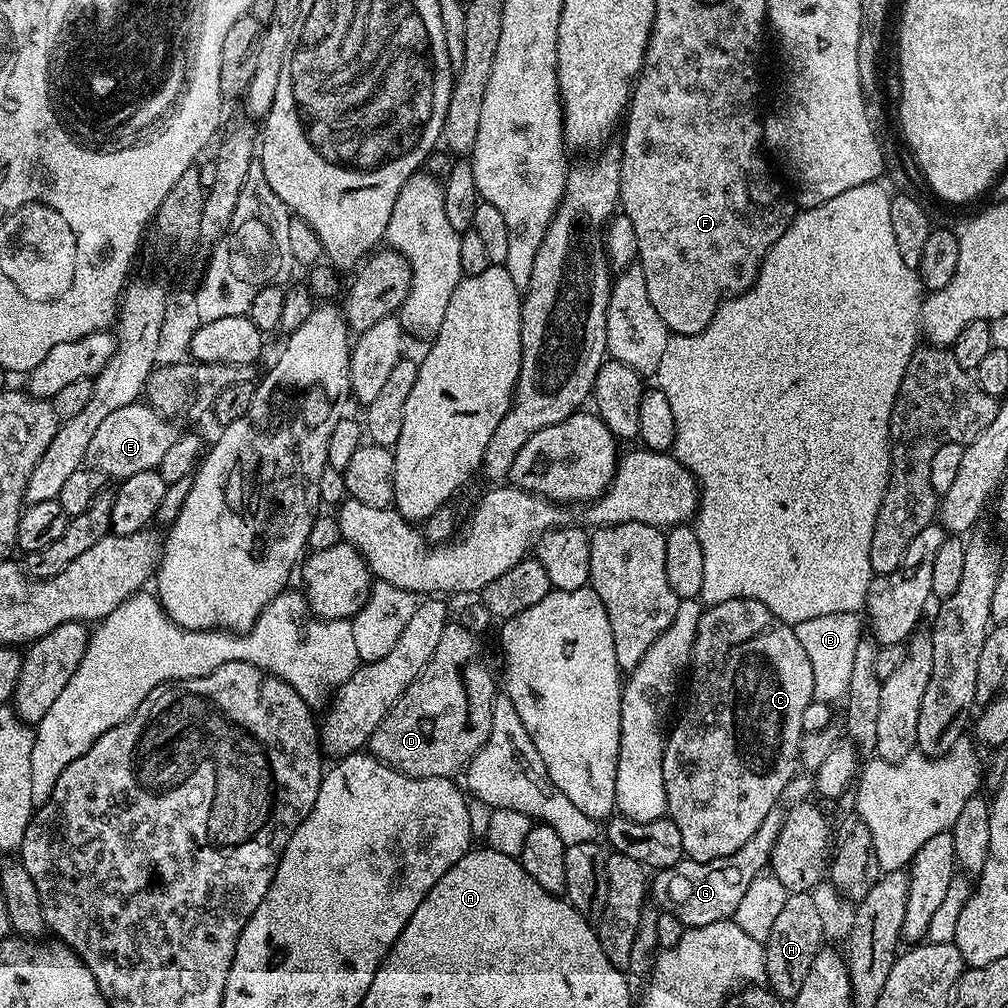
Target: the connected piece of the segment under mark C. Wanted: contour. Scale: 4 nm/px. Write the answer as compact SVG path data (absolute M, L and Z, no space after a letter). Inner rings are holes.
M734 598L730 602L718 602L705 607L700 613L698 630L692 647L692 663L690 676L692 681L688 684L688 701L684 704L684 713L675 720L667 733L662 754L662 780L666 786L666 802L668 803L667 819L673 820L682 834L682 846L687 859L701 864L710 862L714 858L726 858L734 854L734 850L742 850L750 838L762 826L762 818L770 814L770 810L781 803L786 782L790 782L800 768L800 739L804 737L802 714L806 706L813 702L814 674L810 670L810 658L806 658L806 650L802 650L802 642L798 642L796 630L793 625L779 620L766 606L757 600L743 600Z

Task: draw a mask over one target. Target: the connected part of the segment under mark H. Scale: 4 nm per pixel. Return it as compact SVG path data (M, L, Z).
M812 892L788 894L769 936L763 942L767 987L785 1002L795 1000L798 990L802 990L806 974L810 974L810 966L814 966L814 958L822 951L822 945L825 943L824 916L820 913L814 897Z

